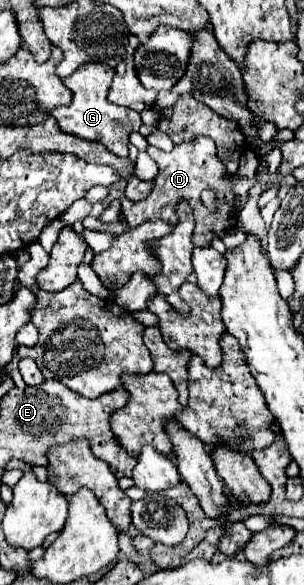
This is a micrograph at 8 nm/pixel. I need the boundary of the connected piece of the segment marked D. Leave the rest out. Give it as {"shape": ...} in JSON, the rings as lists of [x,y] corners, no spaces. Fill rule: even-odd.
{"shape":[[[195,138],[193,142],[183,142],[183,144],[177,144],[171,152],[163,152],[163,150],[157,150],[157,148],[149,148],[151,152],[151,158],[157,162],[159,166],[159,174],[155,176],[155,188],[153,192],[141,200],[141,202],[131,202],[125,198],[123,190],[121,194],[117,196],[107,196],[103,202],[99,204],[87,204],[85,200],[77,200],[63,216],[61,220],[69,226],[73,226],[73,222],[81,220],[81,218],[87,218],[87,216],[95,216],[99,218],[99,214],[103,212],[103,208],[113,200],[121,200],[121,208],[123,208],[123,216],[129,224],[129,228],[135,228],[143,222],[149,222],[149,220],[165,220],[165,222],[171,222],[171,224],[177,224],[177,206],[179,202],[189,202],[189,206],[193,208],[193,214],[195,214],[195,232],[193,232],[193,244],[195,246],[211,246],[211,240],[219,238],[223,240],[223,236],[233,228],[235,220],[233,220],[233,208],[235,204],[245,204],[249,200],[249,190],[253,186],[257,186],[261,174],[255,174],[253,180],[249,180],[247,176],[237,176],[237,174],[227,174],[225,172],[225,166],[221,164],[221,160],[217,158],[217,150],[215,150],[215,144],[211,138]],[[203,190],[215,190],[217,196],[221,196],[219,200],[219,212],[213,216],[203,204],[201,204],[201,198],[199,194]]]}

